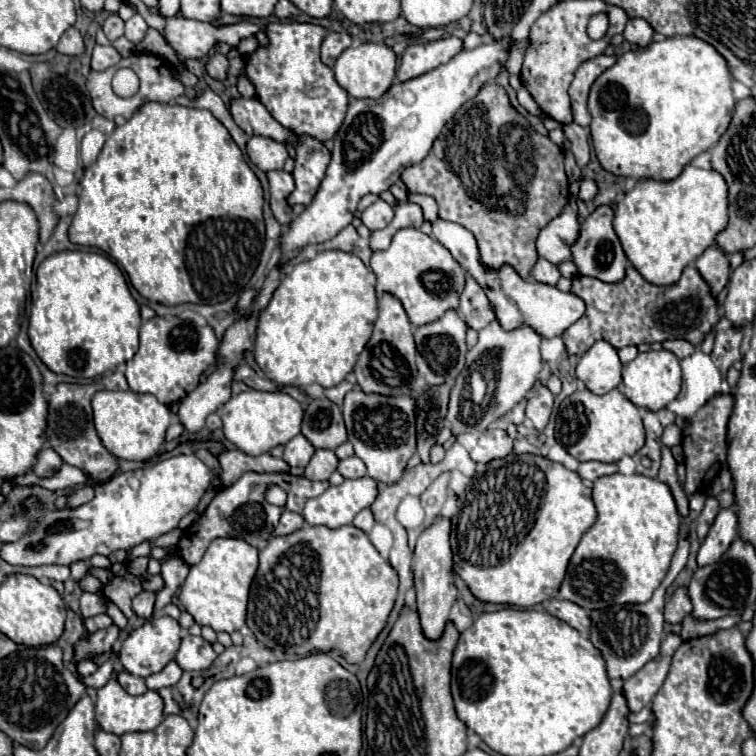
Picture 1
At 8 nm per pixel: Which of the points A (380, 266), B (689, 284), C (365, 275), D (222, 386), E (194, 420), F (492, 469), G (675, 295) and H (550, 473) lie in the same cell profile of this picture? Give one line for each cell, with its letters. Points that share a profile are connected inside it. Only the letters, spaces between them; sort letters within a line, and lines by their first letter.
A
B G
C
D E
F H

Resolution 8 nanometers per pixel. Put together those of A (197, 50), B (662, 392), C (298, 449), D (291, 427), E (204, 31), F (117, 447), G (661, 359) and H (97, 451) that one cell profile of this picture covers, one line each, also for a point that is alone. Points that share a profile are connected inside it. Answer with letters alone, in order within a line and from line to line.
A E
B G
C
D
F
H

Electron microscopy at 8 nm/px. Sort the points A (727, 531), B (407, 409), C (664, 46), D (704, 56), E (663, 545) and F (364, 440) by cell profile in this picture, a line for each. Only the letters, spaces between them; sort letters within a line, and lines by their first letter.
A
B F
C D
E

